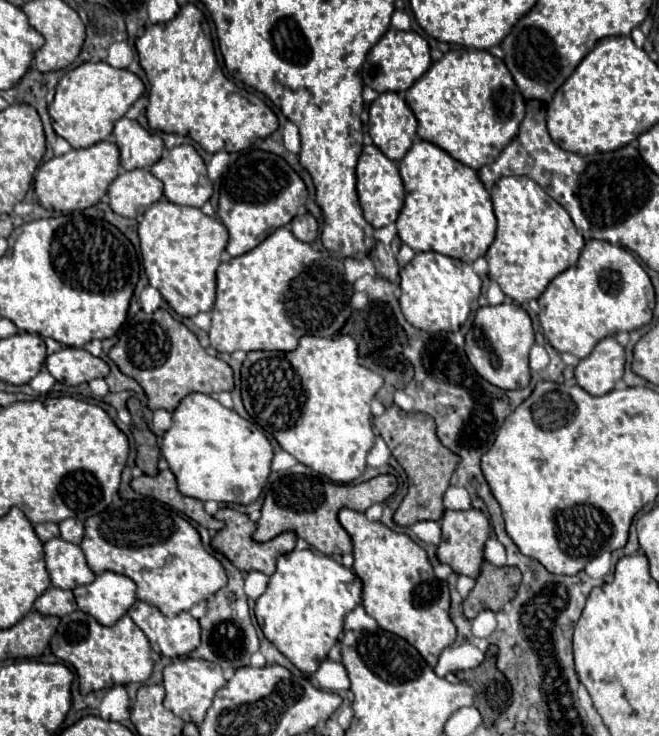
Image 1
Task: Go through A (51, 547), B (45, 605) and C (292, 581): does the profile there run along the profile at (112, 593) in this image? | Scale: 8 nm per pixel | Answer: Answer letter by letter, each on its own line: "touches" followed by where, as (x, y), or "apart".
A: touches (85, 583)
B: touches (74, 599)
C: apart

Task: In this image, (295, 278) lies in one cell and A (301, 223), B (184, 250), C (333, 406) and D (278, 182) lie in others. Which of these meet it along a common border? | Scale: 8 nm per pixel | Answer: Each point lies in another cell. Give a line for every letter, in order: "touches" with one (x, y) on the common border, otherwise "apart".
A: touches (299, 239)
B: touches (215, 284)
C: touches (275, 350)
D: touches (260, 242)

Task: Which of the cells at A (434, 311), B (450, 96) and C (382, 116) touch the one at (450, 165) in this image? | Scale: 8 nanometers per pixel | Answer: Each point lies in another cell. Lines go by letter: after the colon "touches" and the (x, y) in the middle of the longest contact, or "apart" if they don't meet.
A: touches (445, 255)
B: touches (447, 153)
C: touches (408, 149)

